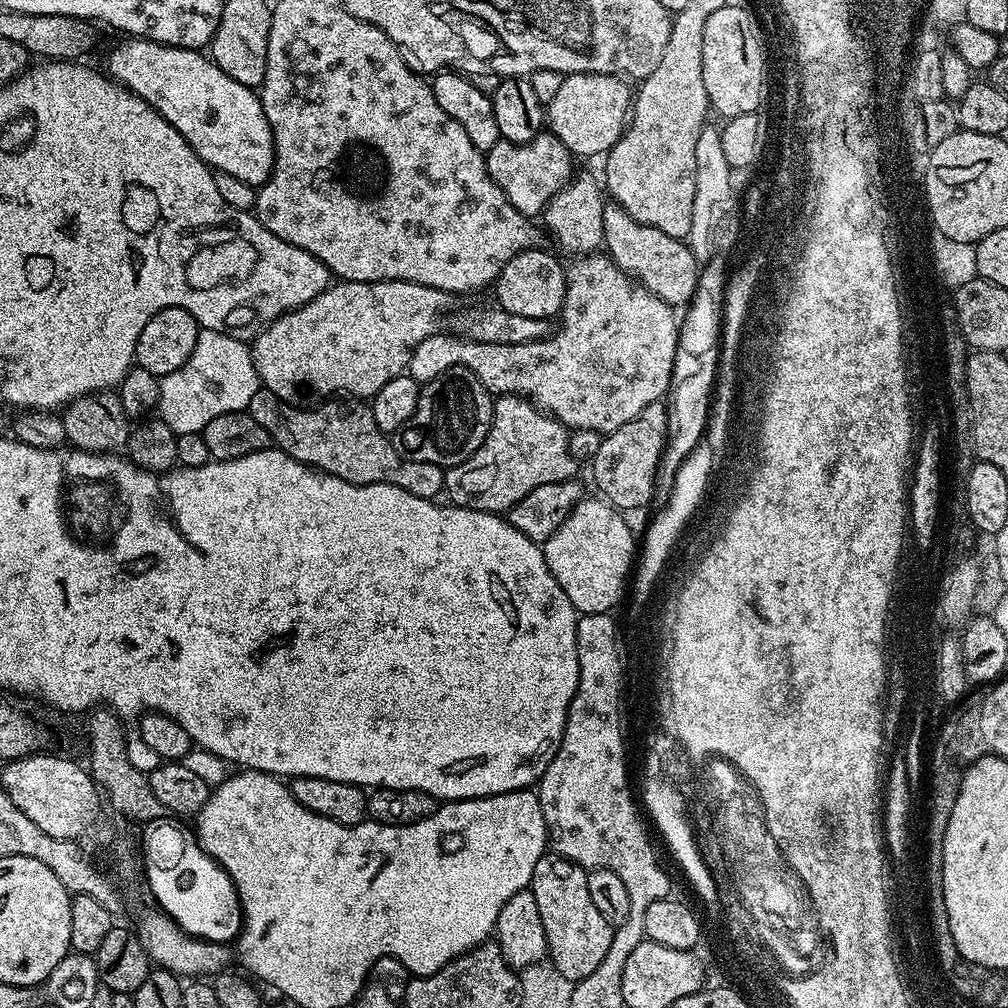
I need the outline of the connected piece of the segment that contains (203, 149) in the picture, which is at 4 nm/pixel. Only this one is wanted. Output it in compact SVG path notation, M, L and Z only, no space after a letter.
M128 38L125 41L125 44L118 45L108 56L106 72L111 79L118 81L123 88L128 88L134 94L138 94L138 98L142 98L150 107L156 108L158 114L162 114L162 118L166 118L166 122L170 122L170 126L174 126L174 130L178 130L178 134L182 134L182 138L186 138L186 142L190 142L190 146L196 151L198 158L202 158L202 162L208 165L209 168L216 172L234 174L234 178L242 178L242 182L253 186L259 186L268 181L268 175L272 173L272 167L276 161L276 147L272 137L272 127L266 118L264 107L260 104L260 97L253 89L242 86L242 82L234 82L234 78L230 78L230 74L222 71L212 61L211 55L205 54L203 51L194 48L175 48L169 44L159 44L153 40L143 38Z

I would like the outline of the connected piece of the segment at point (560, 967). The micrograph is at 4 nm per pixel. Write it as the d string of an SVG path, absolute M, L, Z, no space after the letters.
M545 854L534 866L530 891L538 902L542 926L548 943L547 959L559 974L577 982L593 974L610 947L614 925L598 914L590 890L586 886L588 872L572 860L555 854Z

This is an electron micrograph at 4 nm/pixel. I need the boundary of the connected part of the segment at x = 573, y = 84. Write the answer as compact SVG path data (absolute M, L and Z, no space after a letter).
M606 74L565 75L554 102L546 105L546 124L552 135L571 150L573 157L603 157L618 142L630 119L634 99L627 79Z

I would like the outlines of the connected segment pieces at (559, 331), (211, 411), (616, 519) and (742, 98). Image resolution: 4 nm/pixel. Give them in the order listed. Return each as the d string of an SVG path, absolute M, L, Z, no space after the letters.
M589 254L573 259L571 263L566 268L566 298L560 307L558 327L551 336L514 346L425 342L412 351L407 375L413 376L423 386L438 378L438 374L446 369L463 366L469 368L489 392L522 396L569 430L577 428L580 432L600 432L599 434L618 430L618 426L630 422L630 418L646 410L646 406L663 401L672 387L674 354L680 333L677 309L662 302L662 298L650 294L650 290L627 276L607 254Z
M201 328L198 342L194 342L194 354L190 354L174 374L160 380L158 416L177 436L203 433L210 418L245 411L250 398L254 398L261 388L251 347L245 341L230 338L218 330Z
M581 499L562 526L558 526L558 530L542 544L550 574L554 574L558 586L566 590L566 598L570 598L580 614L611 613L620 595L623 592L625 595L638 556L637 537L632 537L631 526L620 517L623 515L607 500L595 499Z
M721 11L710 16L706 22L706 30L702 33L702 82L706 86L708 103L711 111L720 118L755 112L761 106L760 95L764 92L764 54L766 46L756 40L751 20L742 11Z

